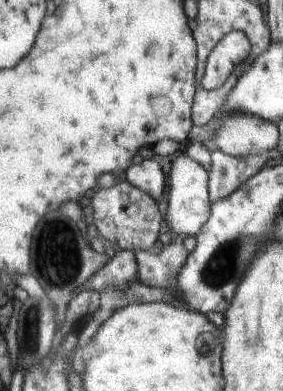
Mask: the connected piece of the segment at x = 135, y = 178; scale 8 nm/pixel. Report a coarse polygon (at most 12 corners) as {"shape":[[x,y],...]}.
{"shape":[[155,159],[130,165],[125,182],[163,199],[165,177]]}

